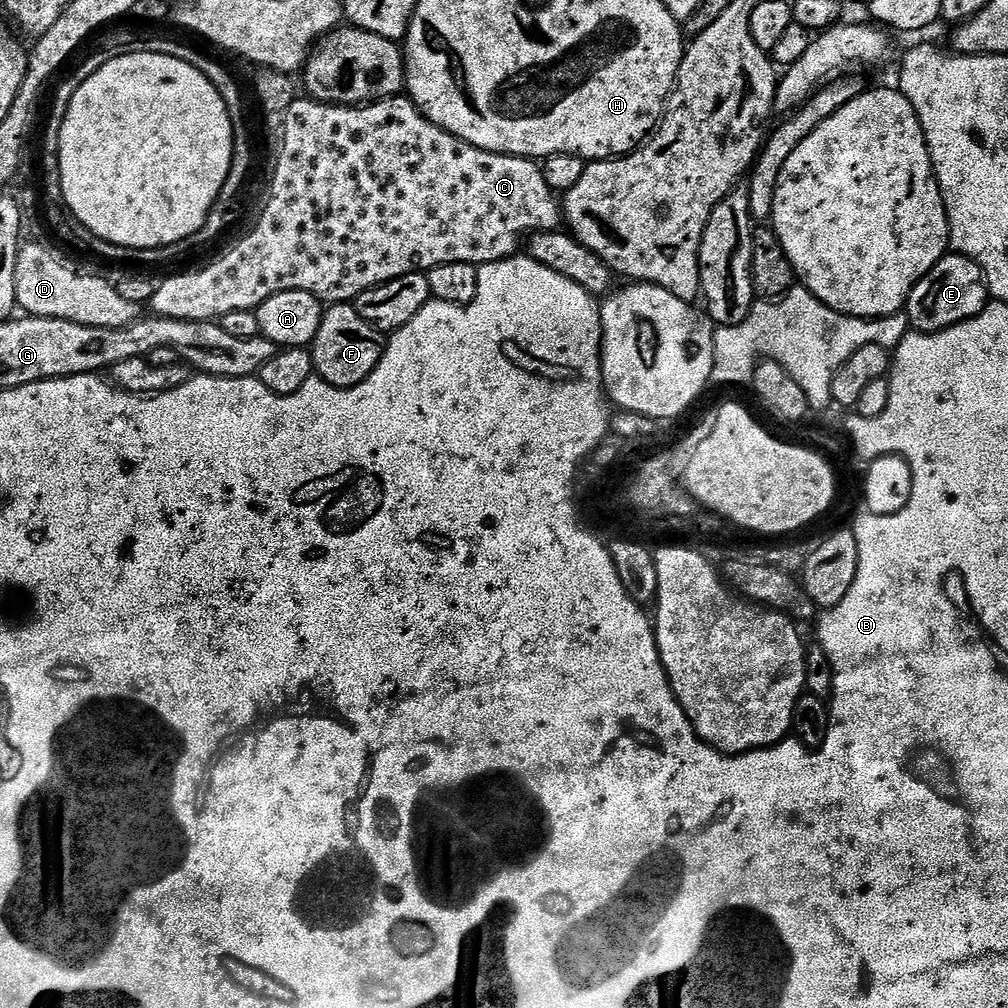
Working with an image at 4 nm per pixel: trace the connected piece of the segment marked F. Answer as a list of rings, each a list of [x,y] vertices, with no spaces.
[[[351,303],[325,307],[318,334],[312,339],[310,351],[316,367],[315,375],[335,388],[353,388],[361,384],[378,366],[384,353],[385,337]]]

